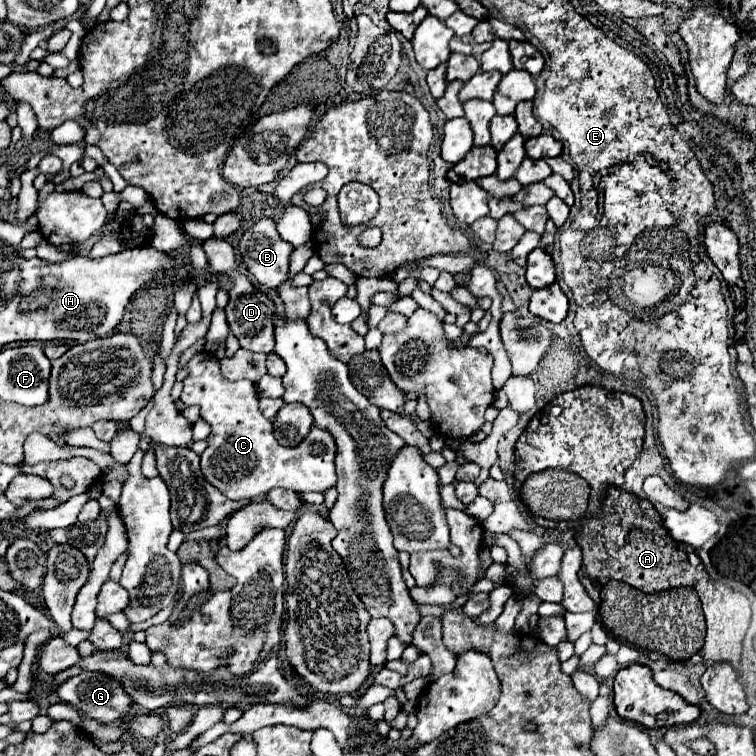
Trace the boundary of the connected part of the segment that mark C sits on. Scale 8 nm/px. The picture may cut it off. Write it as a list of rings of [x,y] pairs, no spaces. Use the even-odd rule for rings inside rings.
[[[197,353],[187,363],[187,369],[189,375],[183,379],[181,401],[185,405],[199,405],[201,419],[211,425],[207,449],[201,455],[201,471],[203,477],[227,499],[251,501],[265,495],[273,487],[291,489],[299,495],[309,491],[325,493],[335,487],[335,441],[327,431],[313,427],[301,445],[285,449],[277,443],[269,421],[259,411],[259,393],[255,383],[231,383],[223,379],[219,361],[209,353]]]

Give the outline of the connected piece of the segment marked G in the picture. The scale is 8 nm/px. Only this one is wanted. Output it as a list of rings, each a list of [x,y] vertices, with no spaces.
[[[83,671],[71,679],[67,679],[65,683],[59,685],[57,689],[61,701],[71,703],[75,709],[83,711],[87,717],[97,719],[99,723],[113,723],[119,721],[127,715],[131,715],[133,711],[133,703],[131,697],[125,693],[123,685],[119,685],[119,681],[115,681],[111,675],[107,673],[97,673],[97,671]]]

